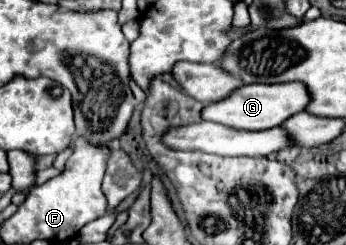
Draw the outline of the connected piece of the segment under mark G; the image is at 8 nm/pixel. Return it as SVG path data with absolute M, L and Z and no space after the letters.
M300 82L248 84L248 86L240 86L220 102L206 104L202 108L202 120L224 124L236 130L268 130L280 126L288 116L304 110L306 104L308 104L308 90Z

